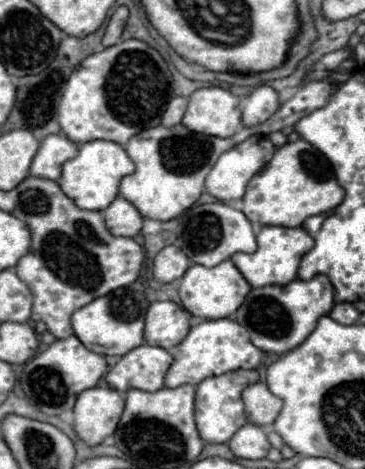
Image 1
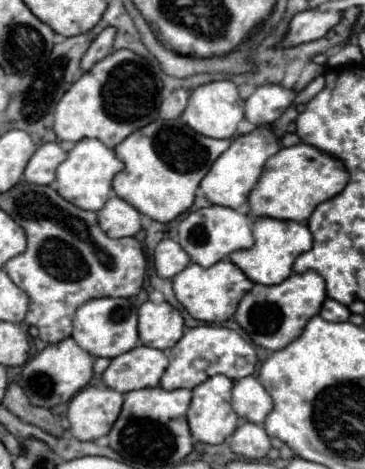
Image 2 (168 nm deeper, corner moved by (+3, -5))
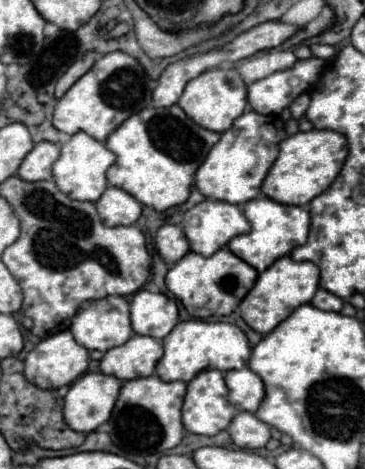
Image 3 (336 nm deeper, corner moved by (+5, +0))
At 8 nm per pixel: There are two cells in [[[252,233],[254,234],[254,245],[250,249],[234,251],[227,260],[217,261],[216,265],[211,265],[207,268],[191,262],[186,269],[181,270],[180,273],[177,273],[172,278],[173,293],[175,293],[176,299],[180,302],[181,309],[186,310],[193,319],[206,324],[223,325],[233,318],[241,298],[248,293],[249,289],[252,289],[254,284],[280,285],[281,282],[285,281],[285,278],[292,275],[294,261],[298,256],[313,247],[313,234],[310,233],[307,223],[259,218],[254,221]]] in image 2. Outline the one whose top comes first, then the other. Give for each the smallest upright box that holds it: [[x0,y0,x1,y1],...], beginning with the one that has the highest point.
[[228,218,313,285],[172,259,254,325]]

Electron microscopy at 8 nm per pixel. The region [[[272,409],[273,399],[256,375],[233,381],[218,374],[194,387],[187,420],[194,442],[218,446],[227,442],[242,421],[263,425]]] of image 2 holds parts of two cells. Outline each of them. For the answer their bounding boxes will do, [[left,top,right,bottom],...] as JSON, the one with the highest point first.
[[187,375,242,445],[230,375,273,425]]

